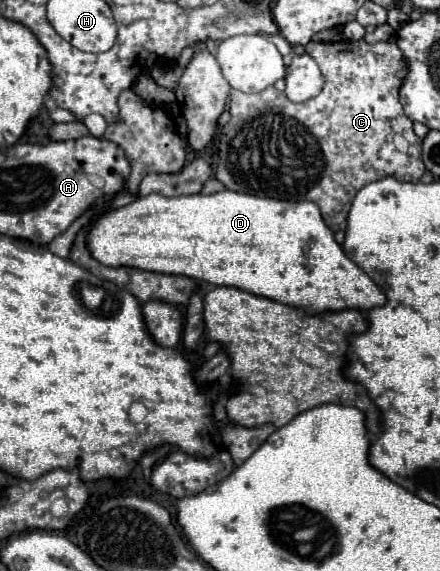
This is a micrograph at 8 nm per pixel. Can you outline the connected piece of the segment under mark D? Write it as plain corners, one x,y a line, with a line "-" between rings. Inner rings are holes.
231,190
215,192
211,196
191,194
177,198
149,194
105,214
105,218
93,226
93,234
89,234
89,250
93,250
93,258
105,266
137,266
139,270
205,280
213,286
235,286
269,300
303,308
309,314
345,308
371,310
373,306
385,304
385,294
345,256
313,202
261,198

